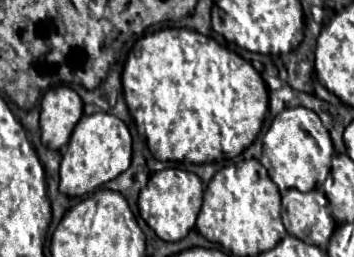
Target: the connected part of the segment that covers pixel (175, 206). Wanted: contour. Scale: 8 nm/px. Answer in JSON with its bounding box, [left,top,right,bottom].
[139,169,203,241]

